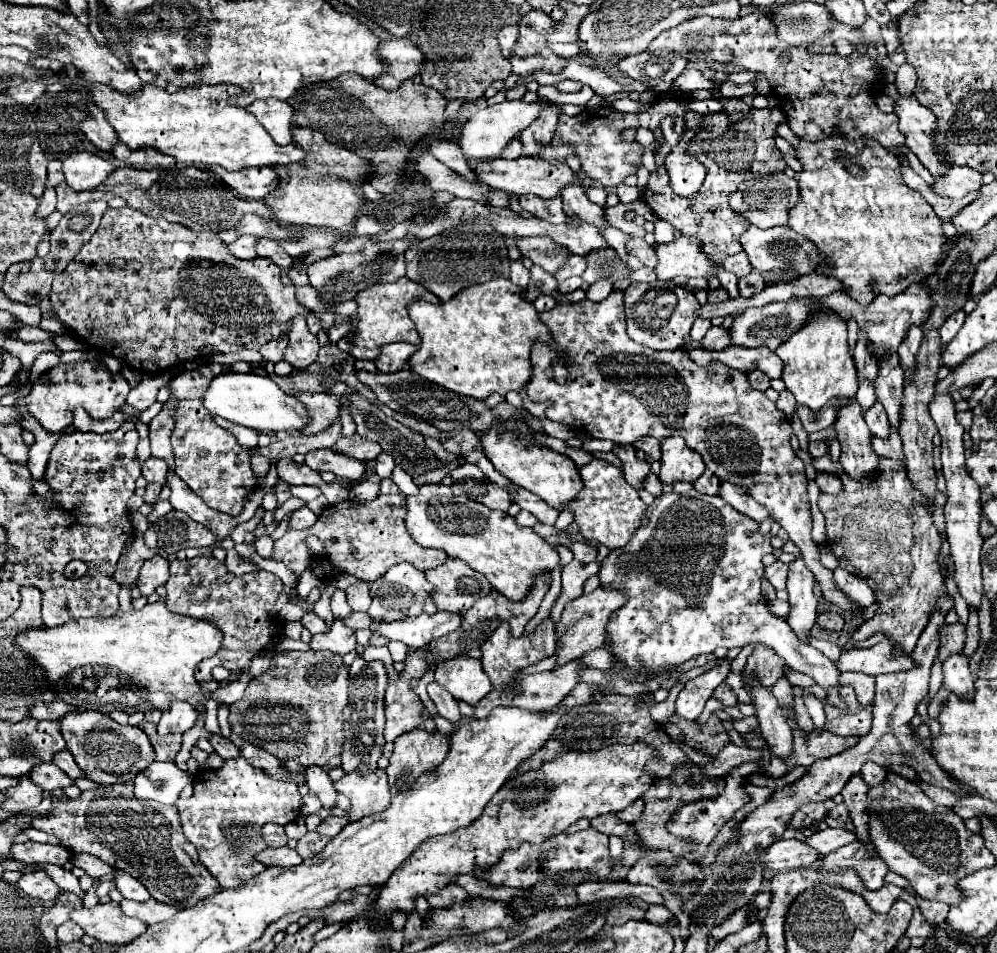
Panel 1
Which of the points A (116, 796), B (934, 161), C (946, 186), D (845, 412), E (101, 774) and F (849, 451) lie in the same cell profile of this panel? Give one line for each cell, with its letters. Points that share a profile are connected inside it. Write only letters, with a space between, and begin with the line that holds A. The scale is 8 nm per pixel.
A
B
C
D F
E

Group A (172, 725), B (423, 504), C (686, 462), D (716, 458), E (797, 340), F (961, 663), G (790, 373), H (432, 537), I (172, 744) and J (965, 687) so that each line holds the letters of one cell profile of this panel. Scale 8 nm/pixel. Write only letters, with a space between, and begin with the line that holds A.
A
B H
C
D
E G
F J
I

